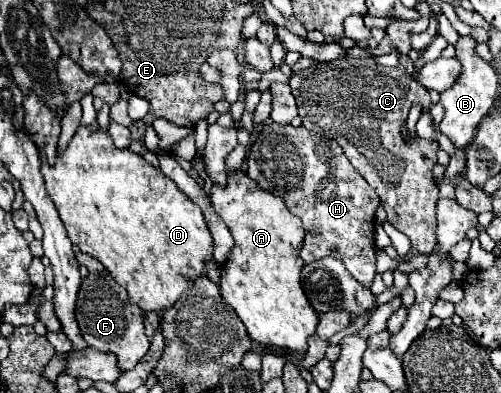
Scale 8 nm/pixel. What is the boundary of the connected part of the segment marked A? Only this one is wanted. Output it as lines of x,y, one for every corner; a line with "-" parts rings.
230,170
228,184
226,186
214,184
210,190
210,198
216,212
226,222
226,226
234,236
234,246
220,270
218,288
222,298
234,308
238,318
244,322
250,338
256,340
258,344
288,348
294,352
306,352
308,338
316,332
318,314
310,308
310,302
306,300
304,290
300,286
300,270
304,266
300,258
300,244
304,240
304,228
300,218
290,214
282,198
266,190
262,192
262,188
244,170

